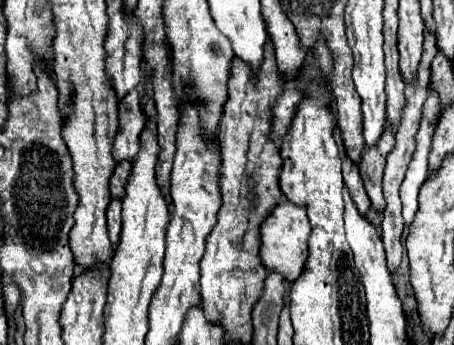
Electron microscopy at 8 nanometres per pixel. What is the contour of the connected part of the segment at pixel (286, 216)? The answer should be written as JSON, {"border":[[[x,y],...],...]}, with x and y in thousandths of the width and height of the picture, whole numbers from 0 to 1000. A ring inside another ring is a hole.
{"border":[[[623,583],[588,623],[588,635],[575,646],[575,757],[588,780],[615,786],[628,814],[650,814],[659,791],[667,786],[672,751],[676,751],[676,687],[685,675],[681,635],[672,617],[672,600],[650,594],[645,583]]]}

